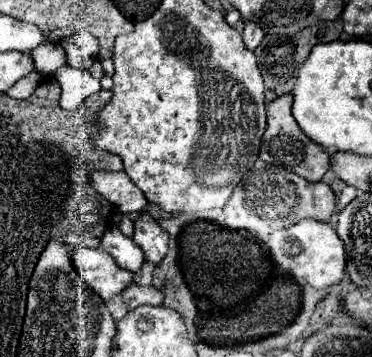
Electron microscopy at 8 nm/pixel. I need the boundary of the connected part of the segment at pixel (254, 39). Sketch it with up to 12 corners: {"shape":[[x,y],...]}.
{"shape":[[246,21],[242,37],[248,49],[256,49],[264,37],[260,25]]}

